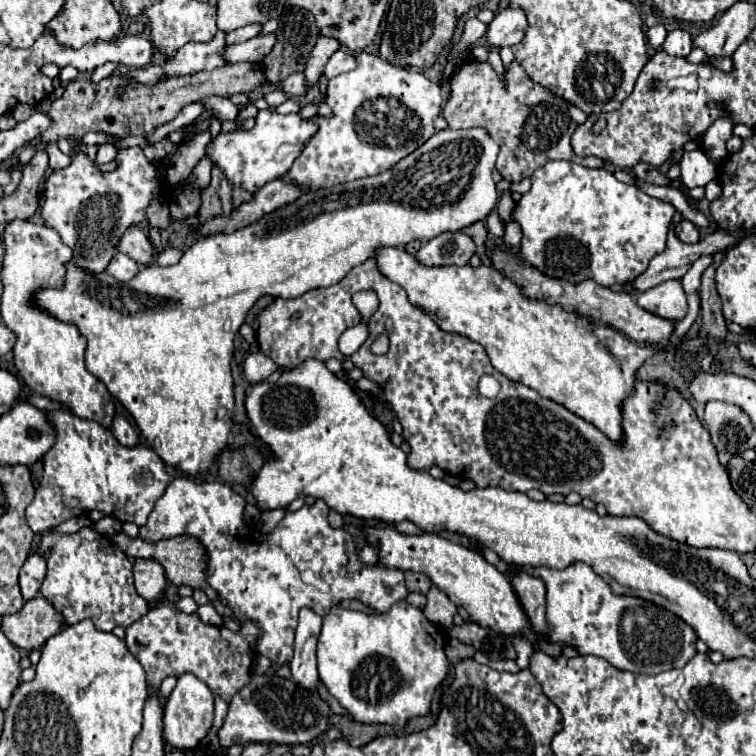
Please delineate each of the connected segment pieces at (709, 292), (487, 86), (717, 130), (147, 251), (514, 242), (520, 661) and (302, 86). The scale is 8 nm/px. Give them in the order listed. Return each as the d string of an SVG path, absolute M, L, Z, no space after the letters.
M722 252L714 254L714 262L704 270L702 274L702 286L700 286L700 300L702 300L702 328L704 332L722 342L726 336L726 320L722 316L722 302L716 292L716 282L714 282L714 272L718 264L722 262Z
M476 58L464 60L450 76L450 102L442 110L450 128L460 130L480 126L490 134L490 138L500 146L496 170L504 180L520 182L530 178L532 172L548 160L572 160L590 168L604 166L602 160L576 156L570 146L572 132L588 120L588 114L584 114L578 106L572 106L572 102L532 82L518 62L512 62L504 76L506 78L500 80L490 62L480 62Z
M724 114L720 116L704 134L704 150L706 150L706 156L718 164L722 162L722 158L728 156L728 150L726 150L726 140L732 136L732 128L734 128L734 122L730 118L730 114Z
M130 226L120 242L118 242L118 250L122 254L128 254L130 258L134 258L138 264L150 264L154 258L154 246L150 242L150 238L142 232L140 226Z
M508 222L506 228L504 228L504 236L502 236L502 244L504 246L518 246L520 244L520 238L522 238L522 232L520 232L520 226L516 222Z
M522 636L512 638L512 642L514 642L514 648L516 648L516 652L518 652L518 658L516 658L518 668L520 668L520 670L530 668L530 666L528 666L528 662L530 662L530 656L534 654L534 648L530 646L530 642L528 642L526 638L522 638Z
M296 72L296 74L290 74L284 82L282 82L282 88L288 96L304 96L310 92L310 86L304 78L302 72Z

